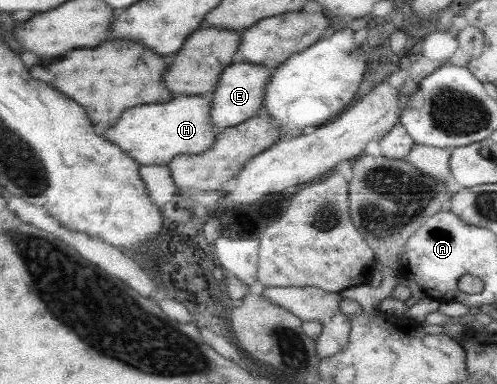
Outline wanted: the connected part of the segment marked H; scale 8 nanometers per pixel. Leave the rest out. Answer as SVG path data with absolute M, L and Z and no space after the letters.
M173 95L164 104L128 108L104 134L140 165L167 165L175 156L195 155L214 146L218 128L211 121L211 95Z

